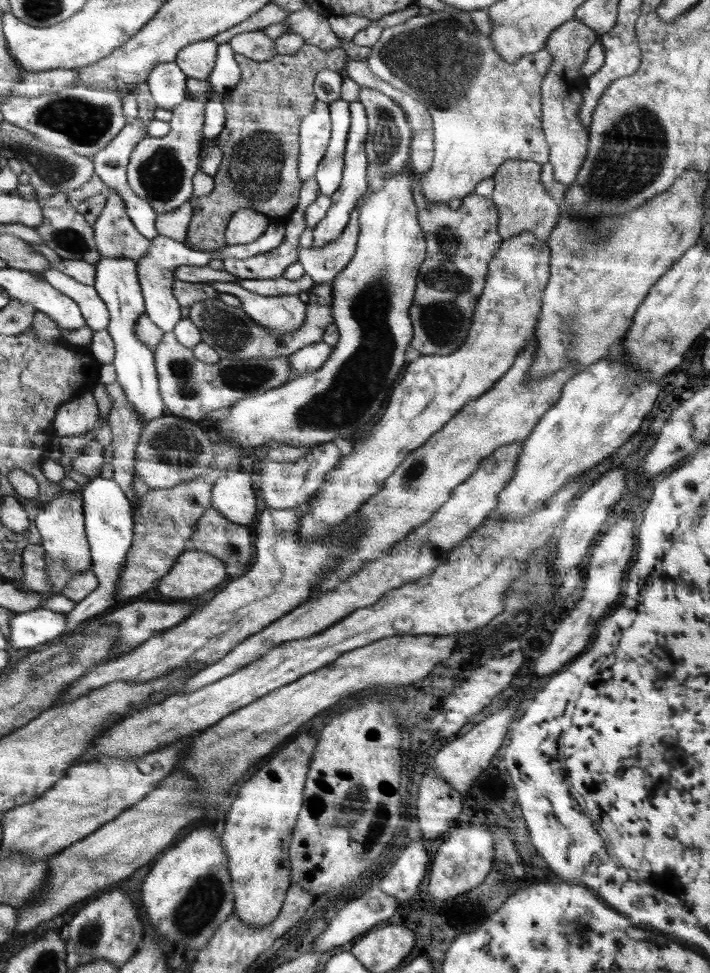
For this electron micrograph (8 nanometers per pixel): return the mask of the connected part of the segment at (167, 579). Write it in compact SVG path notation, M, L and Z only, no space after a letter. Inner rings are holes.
M185 550L172 565L172 568L165 574L157 585L162 595L171 600L182 600L182 598L192 598L198 594L204 594L218 586L220 582L227 582L227 572L224 562L219 558L213 557L212 554L205 553L201 550Z

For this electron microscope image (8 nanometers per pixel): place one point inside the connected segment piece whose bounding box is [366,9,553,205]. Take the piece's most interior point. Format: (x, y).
(485, 111)

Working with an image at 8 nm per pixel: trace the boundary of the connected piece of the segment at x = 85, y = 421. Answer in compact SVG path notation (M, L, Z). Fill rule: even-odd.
M92 394L74 397L56 412L54 428L57 436L75 436L94 430L99 421L98 413L99 408Z

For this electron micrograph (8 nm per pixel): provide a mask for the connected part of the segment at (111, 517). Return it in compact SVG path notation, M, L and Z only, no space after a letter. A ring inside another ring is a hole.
M93 477L81 488L81 494L85 533L92 557L91 564L99 583L87 597L75 604L76 626L80 624L80 620L86 620L90 616L100 616L107 608L116 605L120 576L126 568L127 554L134 544L136 518L132 500L114 479Z

